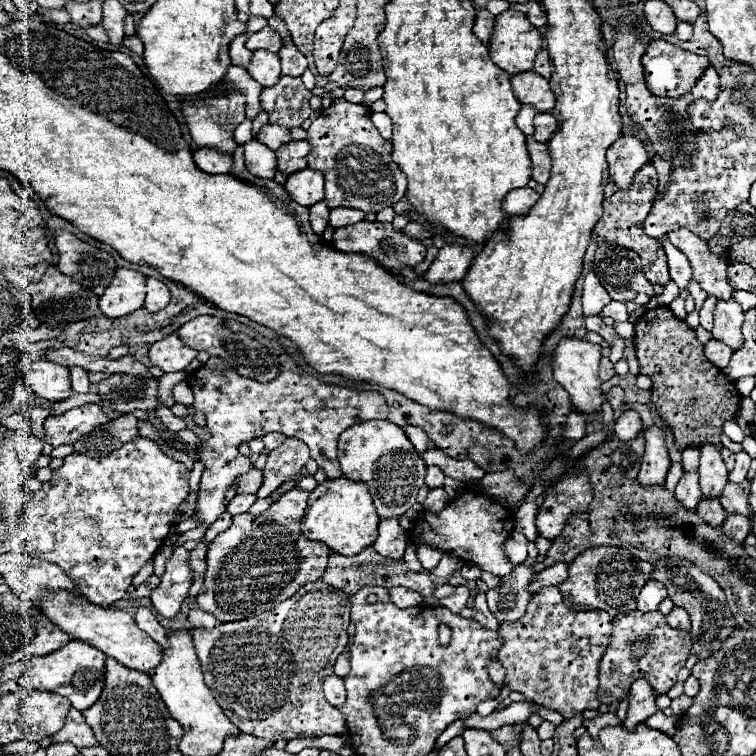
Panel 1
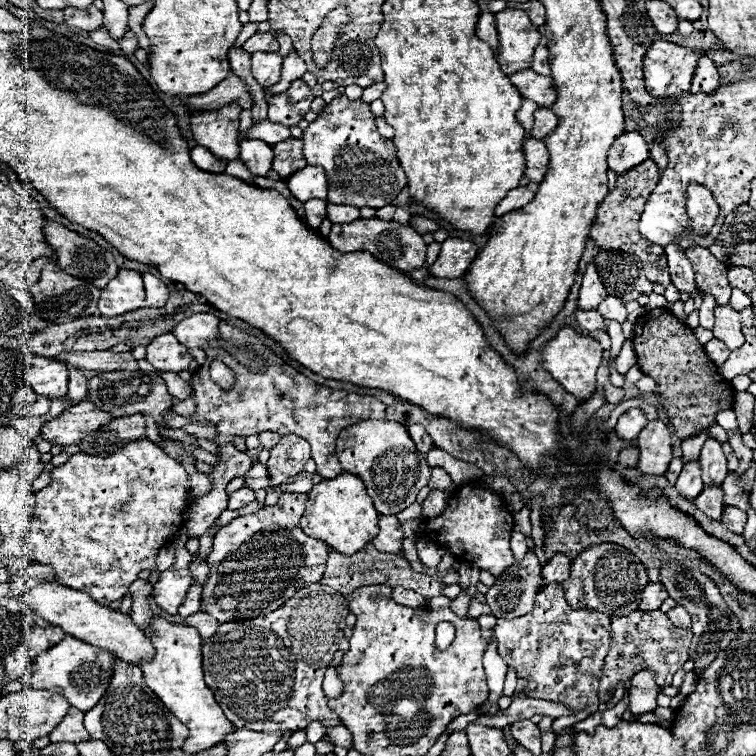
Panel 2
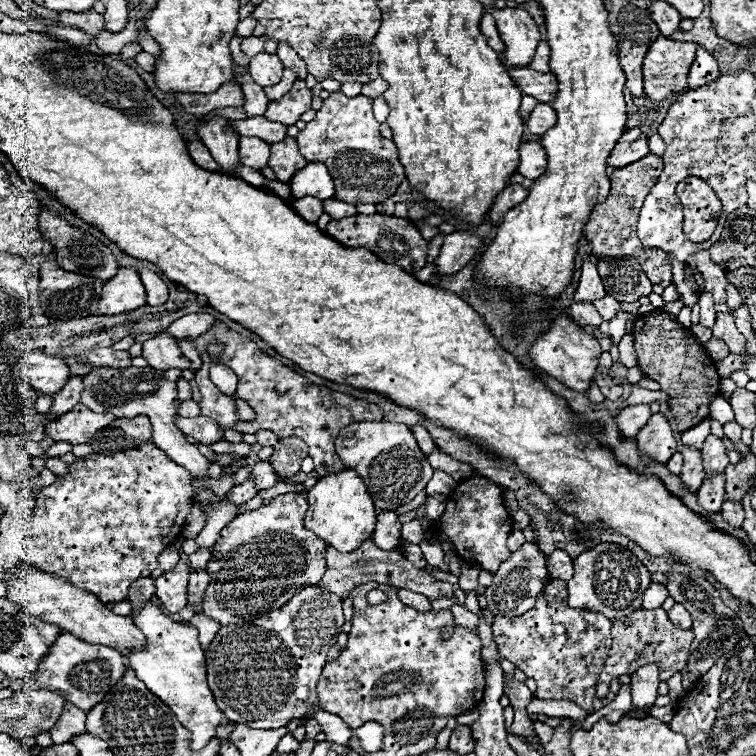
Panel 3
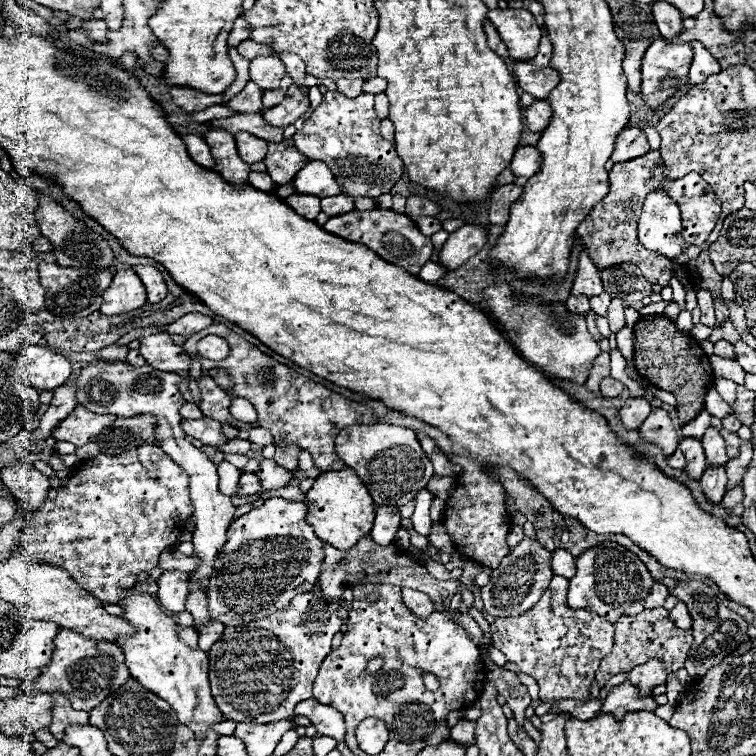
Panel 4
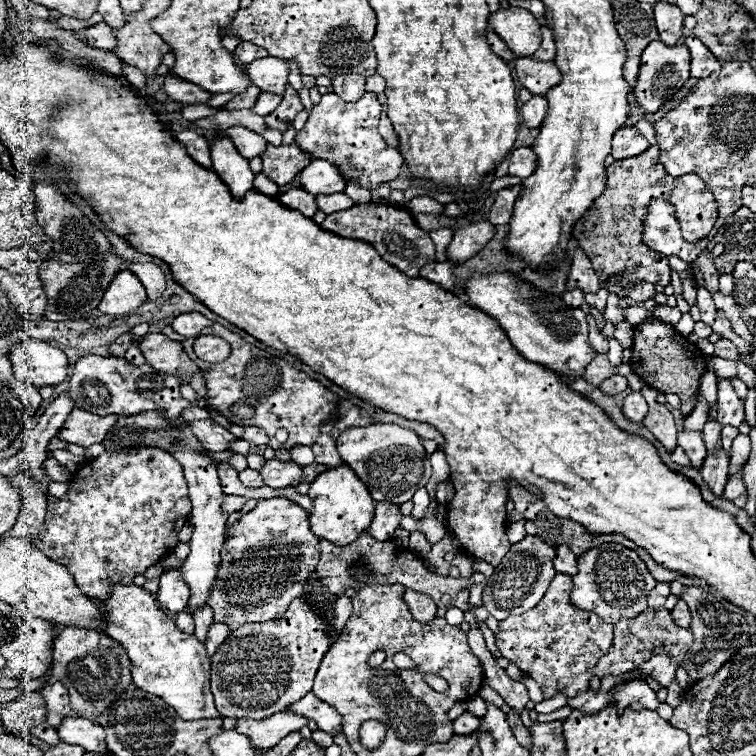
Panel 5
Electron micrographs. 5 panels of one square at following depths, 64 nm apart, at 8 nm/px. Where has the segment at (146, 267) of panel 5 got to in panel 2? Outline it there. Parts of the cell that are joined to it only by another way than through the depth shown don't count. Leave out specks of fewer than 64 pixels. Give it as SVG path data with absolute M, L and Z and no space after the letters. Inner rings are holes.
M144 272L144 286L146 286L146 306L148 308L160 308L168 300L168 286L158 280L154 274Z

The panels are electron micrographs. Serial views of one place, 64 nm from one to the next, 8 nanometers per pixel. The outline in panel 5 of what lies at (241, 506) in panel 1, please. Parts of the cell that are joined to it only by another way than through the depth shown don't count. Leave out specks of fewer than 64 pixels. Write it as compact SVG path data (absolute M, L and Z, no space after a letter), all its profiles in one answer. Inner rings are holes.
M250 468L242 470L242 472L240 472L240 480L242 480L242 484L248 486L248 488L260 488L260 486L264 486L262 476L260 476L258 470L250 470Z

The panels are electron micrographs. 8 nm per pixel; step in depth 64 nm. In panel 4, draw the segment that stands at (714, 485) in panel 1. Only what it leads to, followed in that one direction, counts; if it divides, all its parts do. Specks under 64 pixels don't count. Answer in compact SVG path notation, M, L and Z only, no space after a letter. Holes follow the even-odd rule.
M710 426L704 432L704 436L702 436L702 444L704 444L704 452L706 452L706 462L708 464L726 464L728 462L724 440L722 440L718 428Z

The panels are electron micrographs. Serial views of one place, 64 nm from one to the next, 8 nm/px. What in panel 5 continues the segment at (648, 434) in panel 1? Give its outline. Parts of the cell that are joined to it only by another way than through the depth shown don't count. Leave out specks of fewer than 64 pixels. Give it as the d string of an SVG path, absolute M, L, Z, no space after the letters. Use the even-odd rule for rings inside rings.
M648 386L642 388L642 394L646 396L646 402L650 406L646 418L642 420L642 424L664 444L664 448L668 452L672 452L676 448L676 424L674 424L674 418L672 414L666 410L664 404L658 404L654 398L658 394L658 390L652 390Z

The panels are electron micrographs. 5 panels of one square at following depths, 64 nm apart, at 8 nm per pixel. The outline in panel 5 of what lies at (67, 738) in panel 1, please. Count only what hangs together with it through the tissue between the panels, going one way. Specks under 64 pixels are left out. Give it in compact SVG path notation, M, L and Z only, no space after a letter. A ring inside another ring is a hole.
M54 682L46 688L40 690L40 694L46 700L46 722L54 728L58 728L60 720L64 720L66 716L78 716L72 708L70 708L70 696L68 690L62 682Z

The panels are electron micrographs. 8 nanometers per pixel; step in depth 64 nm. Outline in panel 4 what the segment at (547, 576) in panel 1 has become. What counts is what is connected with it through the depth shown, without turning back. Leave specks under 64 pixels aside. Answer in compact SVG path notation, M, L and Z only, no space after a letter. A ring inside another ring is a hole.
M564 548L554 550L554 556L552 556L552 568L554 568L554 574L558 574L558 576L566 576L566 578L572 578L572 576L576 574L574 556L570 556L570 552L566 552Z

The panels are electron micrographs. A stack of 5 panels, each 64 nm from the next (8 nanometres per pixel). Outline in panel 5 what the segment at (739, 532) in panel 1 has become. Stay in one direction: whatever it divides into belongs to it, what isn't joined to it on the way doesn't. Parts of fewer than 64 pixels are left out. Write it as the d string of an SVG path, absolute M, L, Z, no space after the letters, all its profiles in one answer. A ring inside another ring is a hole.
M740 468L740 472L736 472L736 474L732 474L730 478L728 478L728 482L726 482L726 488L724 488L724 496L728 498L728 500L736 500L738 496L744 496L746 494L746 484L744 484L744 480L742 480L742 468Z

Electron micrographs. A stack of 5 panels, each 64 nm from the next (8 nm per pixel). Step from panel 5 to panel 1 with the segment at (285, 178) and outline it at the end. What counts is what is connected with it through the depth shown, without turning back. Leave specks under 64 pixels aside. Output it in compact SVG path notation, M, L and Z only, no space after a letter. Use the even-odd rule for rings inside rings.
M292 140L284 146L278 148L276 152L276 166L278 166L278 172L290 176L298 170L304 170L308 168L308 144L306 140Z

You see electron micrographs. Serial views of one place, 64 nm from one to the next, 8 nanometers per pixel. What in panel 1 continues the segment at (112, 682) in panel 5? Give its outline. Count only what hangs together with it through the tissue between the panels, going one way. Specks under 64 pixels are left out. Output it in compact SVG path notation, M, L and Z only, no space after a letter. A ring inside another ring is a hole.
M70 640L66 646L46 656L32 656L24 672L32 688L66 696L78 710L86 710L92 704L96 704L104 688L104 674L106 674L106 654L90 644L84 644L82 640Z

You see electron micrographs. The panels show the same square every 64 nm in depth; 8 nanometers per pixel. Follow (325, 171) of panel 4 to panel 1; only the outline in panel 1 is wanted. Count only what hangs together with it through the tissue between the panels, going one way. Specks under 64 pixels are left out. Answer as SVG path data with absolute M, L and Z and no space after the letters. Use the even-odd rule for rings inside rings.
M306 168L302 172L294 172L288 176L284 186L300 206L324 200L324 176L318 170Z

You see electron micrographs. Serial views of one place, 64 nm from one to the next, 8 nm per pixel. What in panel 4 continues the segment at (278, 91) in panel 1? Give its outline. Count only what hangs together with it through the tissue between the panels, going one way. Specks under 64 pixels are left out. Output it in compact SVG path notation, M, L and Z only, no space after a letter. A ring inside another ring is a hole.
M292 84L286 90L286 98L282 100L282 104L278 104L278 108L270 108L270 112L264 112L264 120L270 126L278 126L278 128L286 128L290 124L294 124L296 118L300 118L310 106L310 100L302 94L302 90Z

